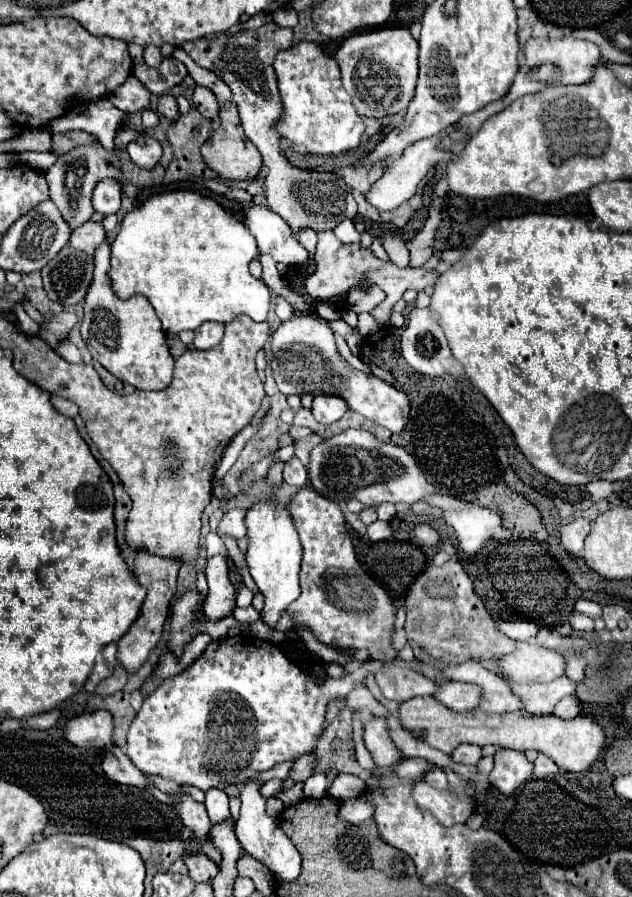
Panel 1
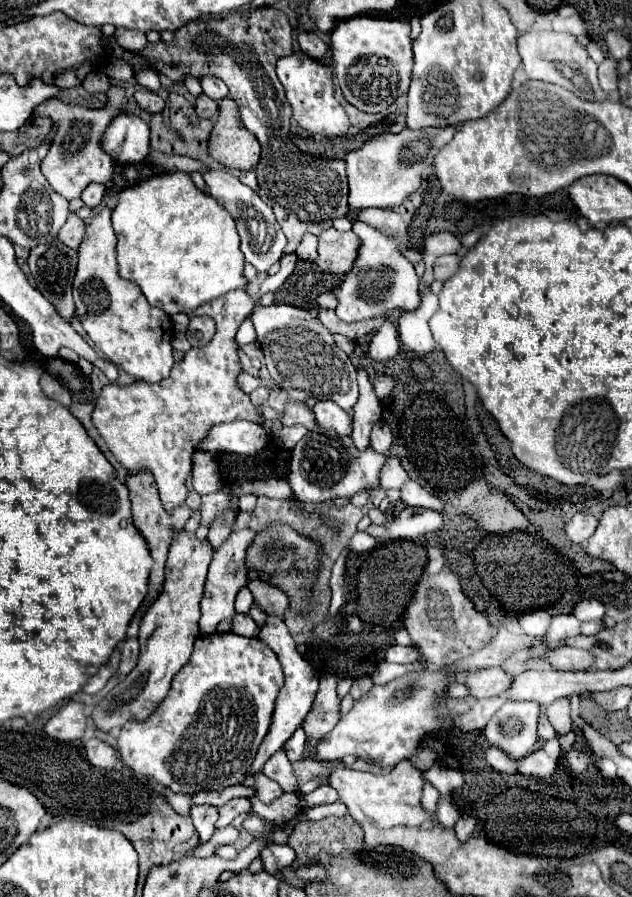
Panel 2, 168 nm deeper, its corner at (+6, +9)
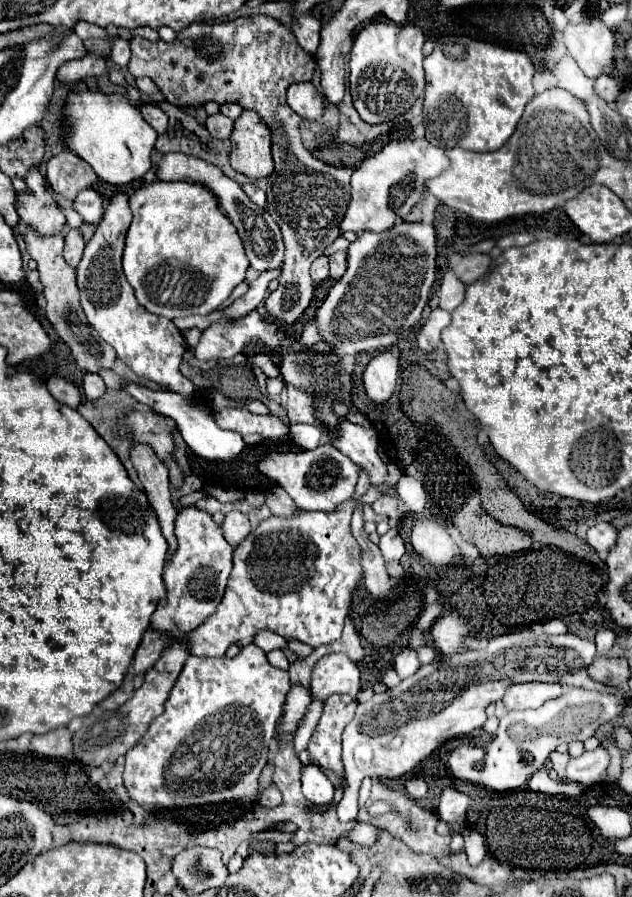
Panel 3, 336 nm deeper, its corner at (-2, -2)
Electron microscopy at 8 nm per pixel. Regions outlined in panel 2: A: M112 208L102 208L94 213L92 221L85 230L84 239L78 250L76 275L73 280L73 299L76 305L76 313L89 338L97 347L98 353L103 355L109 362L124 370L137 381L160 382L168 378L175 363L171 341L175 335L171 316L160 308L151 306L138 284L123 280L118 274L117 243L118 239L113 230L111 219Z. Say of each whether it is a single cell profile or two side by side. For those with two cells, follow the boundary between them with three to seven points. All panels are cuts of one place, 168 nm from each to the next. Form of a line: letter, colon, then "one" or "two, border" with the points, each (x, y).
A: one

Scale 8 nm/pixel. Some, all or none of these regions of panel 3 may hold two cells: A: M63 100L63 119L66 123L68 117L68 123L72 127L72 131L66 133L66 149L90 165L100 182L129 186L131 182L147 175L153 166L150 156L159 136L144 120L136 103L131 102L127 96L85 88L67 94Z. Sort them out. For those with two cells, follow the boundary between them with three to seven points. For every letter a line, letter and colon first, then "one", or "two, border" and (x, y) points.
A: one

